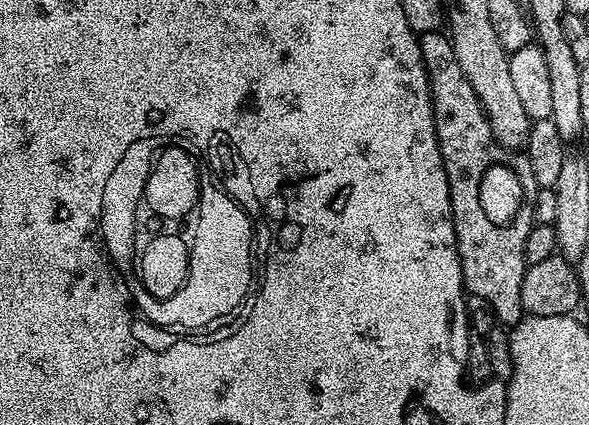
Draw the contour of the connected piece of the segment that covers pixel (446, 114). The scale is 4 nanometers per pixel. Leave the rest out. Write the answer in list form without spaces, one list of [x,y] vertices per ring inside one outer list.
[[[439,31],[424,32],[419,46],[429,70],[435,130],[441,159],[445,163],[445,175],[449,179],[451,218],[455,224],[457,251],[463,268],[466,292],[472,297],[485,299],[485,303],[491,305],[496,318],[504,326],[513,327],[525,316],[519,300],[528,263],[526,247],[519,245],[521,233],[531,233],[531,227],[524,223],[515,229],[495,229],[495,225],[487,225],[483,210],[476,209],[476,205],[471,203],[471,188],[479,182],[479,176],[487,174],[487,168],[493,160],[491,152],[496,152],[495,136],[485,111],[479,106],[479,96],[473,91],[469,79],[465,79],[461,63],[457,63],[450,36]]]

